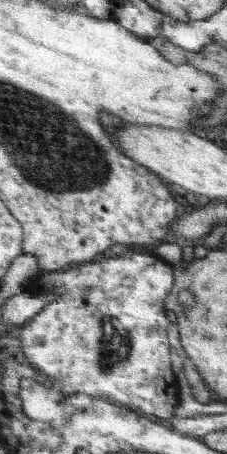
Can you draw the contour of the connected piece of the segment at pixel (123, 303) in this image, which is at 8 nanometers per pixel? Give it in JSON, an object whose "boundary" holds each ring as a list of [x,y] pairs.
{"boundary":[[[127,251],[120,255],[103,256],[96,261],[87,263],[81,269],[72,269],[59,272],[45,272],[39,278],[43,281],[43,293],[56,291],[58,297],[55,301],[47,304],[44,310],[39,312],[37,317],[28,321],[23,326],[23,350],[31,365],[38,369],[43,369],[47,375],[51,377],[59,377],[59,385],[55,385],[55,389],[59,389],[63,395],[71,395],[73,393],[89,393],[95,397],[103,397],[103,399],[115,399],[117,404],[131,405],[133,409],[139,409],[146,414],[156,415],[160,418],[171,418],[175,407],[177,407],[177,389],[176,375],[171,371],[171,357],[169,357],[169,341],[167,341],[167,325],[169,319],[165,317],[165,299],[170,294],[173,287],[173,269],[169,265],[165,265],[163,261],[155,259],[155,254],[143,254]]]}

